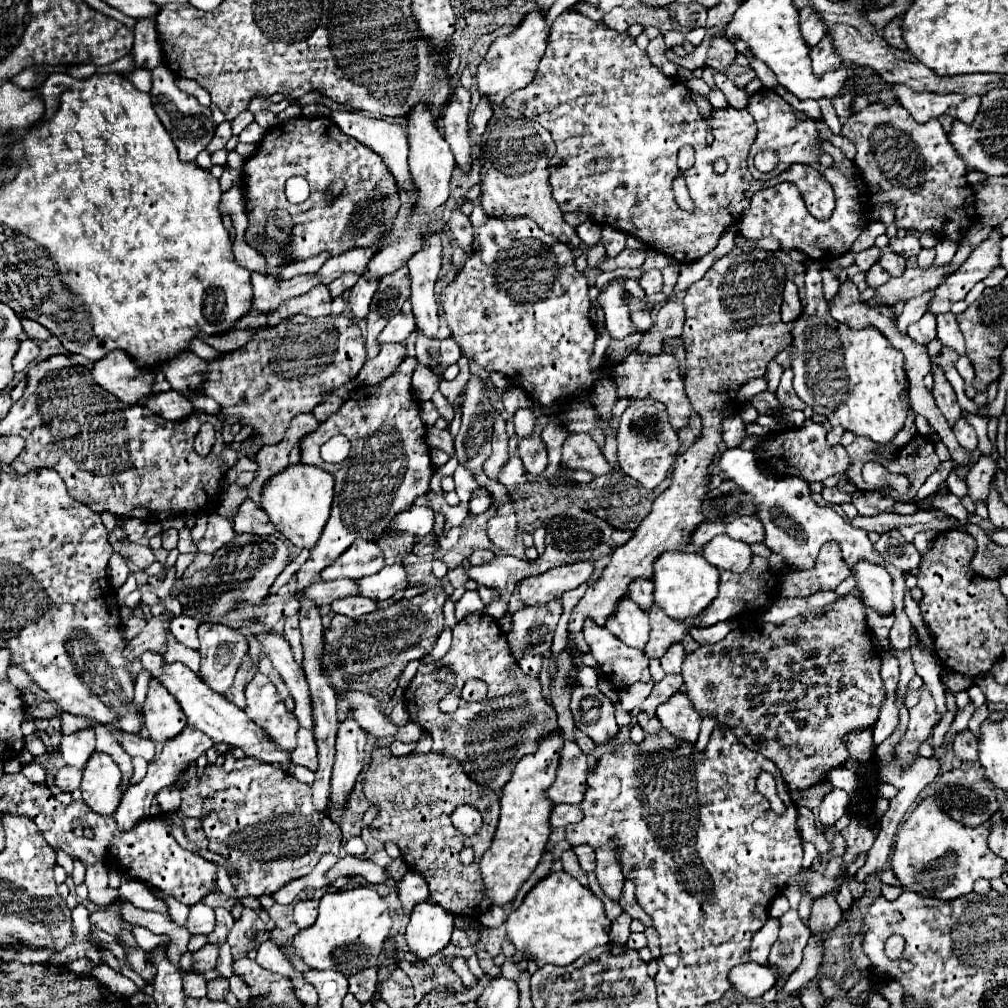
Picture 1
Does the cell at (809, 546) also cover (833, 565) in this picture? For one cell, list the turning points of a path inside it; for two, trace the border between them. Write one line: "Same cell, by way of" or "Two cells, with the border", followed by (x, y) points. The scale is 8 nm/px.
Two cells, with the border (790, 570), (808, 571), (813, 569), (821, 547), (831, 541), (836, 541), (836, 544), (839, 544), (842, 556), (849, 565)

